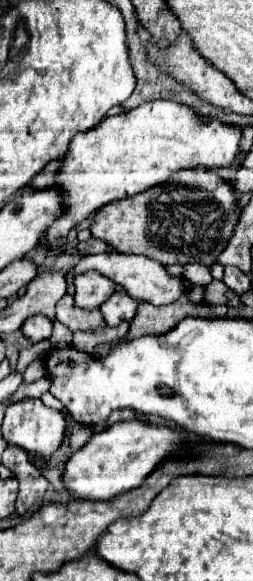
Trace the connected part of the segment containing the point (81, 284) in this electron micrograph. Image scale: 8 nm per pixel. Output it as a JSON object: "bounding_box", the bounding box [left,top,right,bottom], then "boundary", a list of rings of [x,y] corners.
{"bounding_box":[75,271,115,309],"boundary":[[[85,271],[75,277],[75,305],[81,309],[97,309],[101,307],[115,291],[115,283],[101,273]]]}

